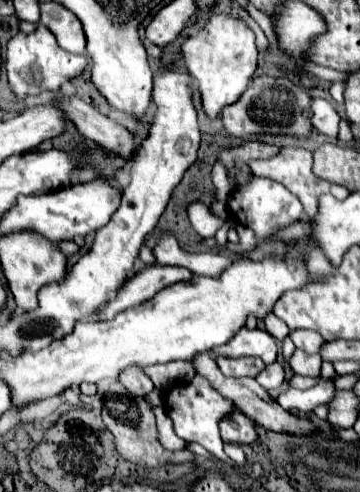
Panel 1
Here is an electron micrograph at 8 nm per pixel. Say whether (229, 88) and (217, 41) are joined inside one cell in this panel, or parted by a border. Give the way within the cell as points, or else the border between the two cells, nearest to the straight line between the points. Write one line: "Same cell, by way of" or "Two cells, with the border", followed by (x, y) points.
Same cell, by way of (231, 65)

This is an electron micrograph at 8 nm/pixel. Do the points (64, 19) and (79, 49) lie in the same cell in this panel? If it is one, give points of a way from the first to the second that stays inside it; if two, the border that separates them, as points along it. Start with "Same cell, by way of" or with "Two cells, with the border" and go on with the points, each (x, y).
Same cell, by way of (69, 34)

